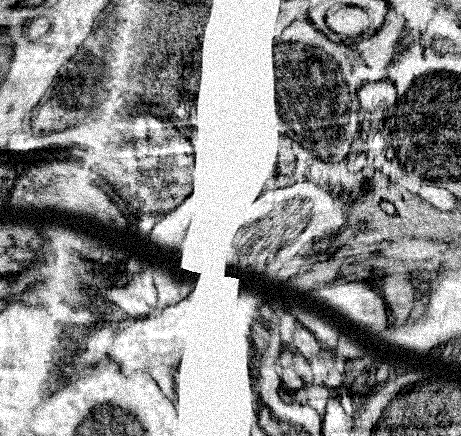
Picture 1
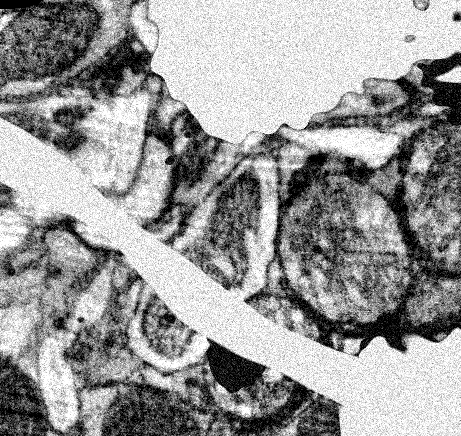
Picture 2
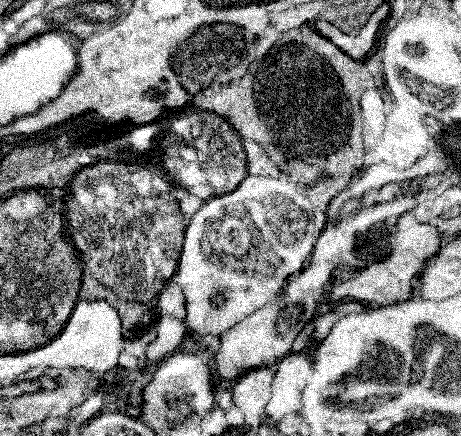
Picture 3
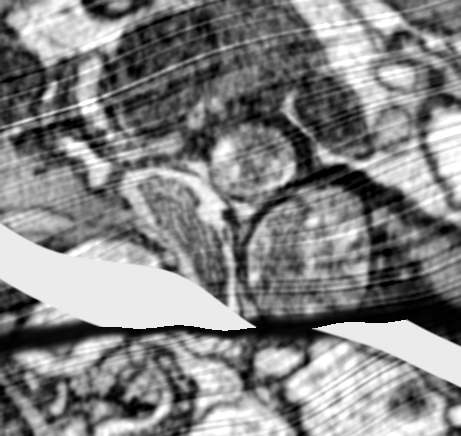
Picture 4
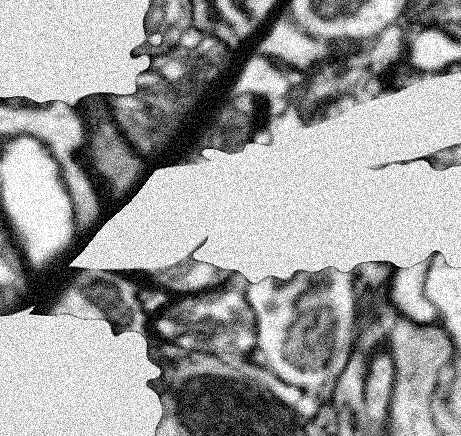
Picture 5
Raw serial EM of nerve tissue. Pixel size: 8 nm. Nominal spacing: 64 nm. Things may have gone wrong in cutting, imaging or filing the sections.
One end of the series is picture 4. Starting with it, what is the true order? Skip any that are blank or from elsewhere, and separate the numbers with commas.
4, 1, 2, 5, 3

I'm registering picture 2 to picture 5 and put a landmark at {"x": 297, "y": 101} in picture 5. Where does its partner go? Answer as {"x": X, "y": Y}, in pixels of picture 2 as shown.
{"x": 283, "y": 143}

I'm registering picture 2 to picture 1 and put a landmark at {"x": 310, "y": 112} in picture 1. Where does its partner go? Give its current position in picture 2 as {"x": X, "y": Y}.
{"x": 158, "y": 431}

